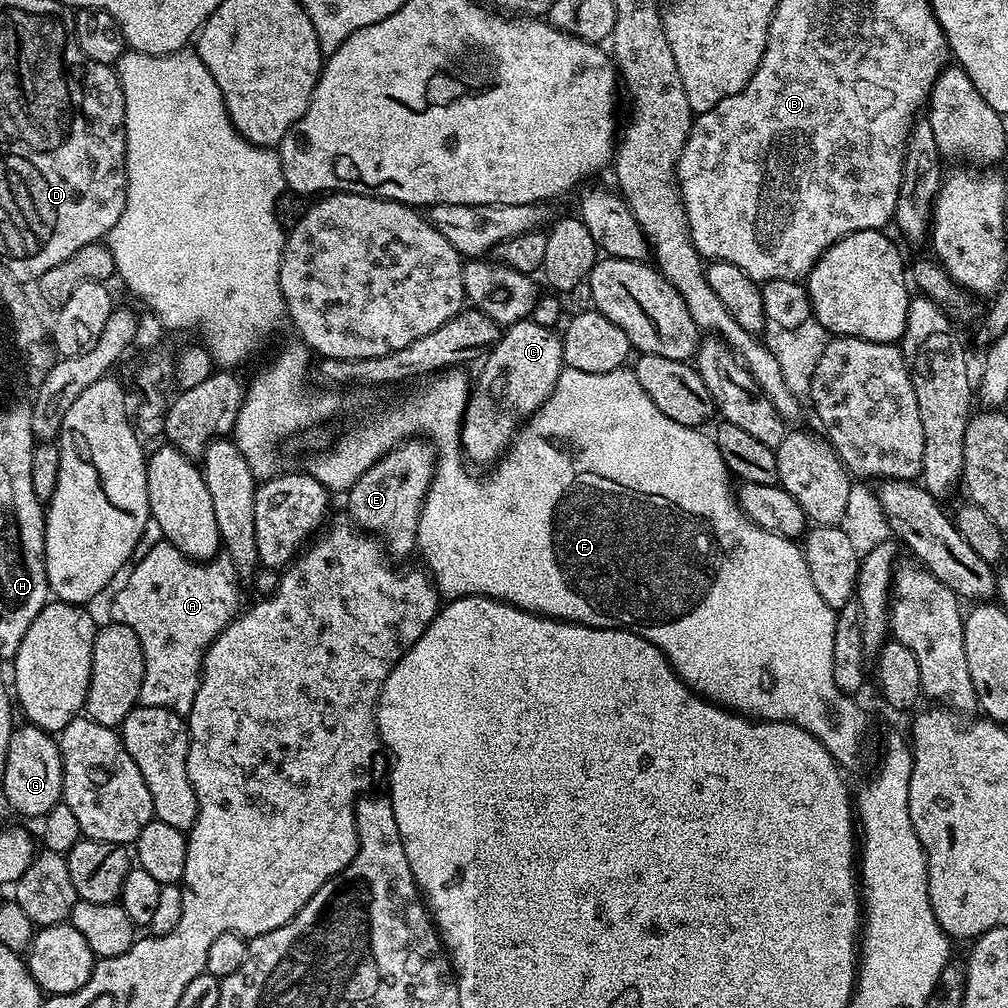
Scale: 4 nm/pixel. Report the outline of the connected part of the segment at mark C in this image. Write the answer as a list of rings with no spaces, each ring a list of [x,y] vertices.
[[[530,318],[507,327],[487,356],[469,393],[458,442],[471,465],[489,467],[504,455],[521,426],[552,396],[565,363],[561,337]]]

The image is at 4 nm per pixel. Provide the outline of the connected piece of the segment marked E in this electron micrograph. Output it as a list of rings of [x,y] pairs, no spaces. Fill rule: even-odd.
[[[423,439],[402,441],[397,448],[392,448],[382,458],[378,458],[378,462],[374,462],[374,466],[370,466],[366,474],[362,474],[362,478],[358,478],[358,482],[348,489],[347,515],[351,523],[377,537],[389,557],[400,561],[411,552],[413,555],[417,551],[418,518],[435,472],[436,457]]]

